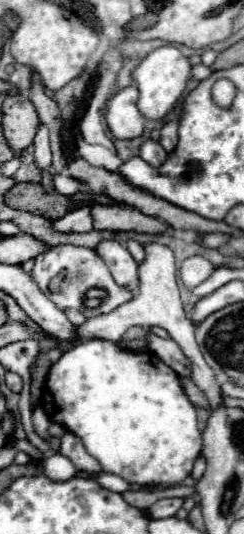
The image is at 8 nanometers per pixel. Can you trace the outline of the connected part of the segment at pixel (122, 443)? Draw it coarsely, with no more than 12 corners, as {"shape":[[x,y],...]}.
{"shape":[[79,342],[41,404],[103,472],[181,484],[195,406],[151,352]]}

